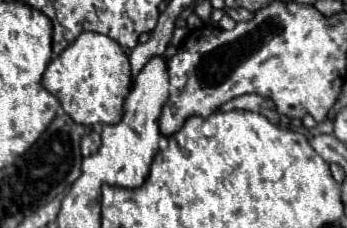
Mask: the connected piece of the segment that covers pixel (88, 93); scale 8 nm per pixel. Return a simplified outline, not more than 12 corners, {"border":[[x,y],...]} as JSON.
{"border":[[85,31],[43,73],[81,125],[117,123],[131,67]]}

